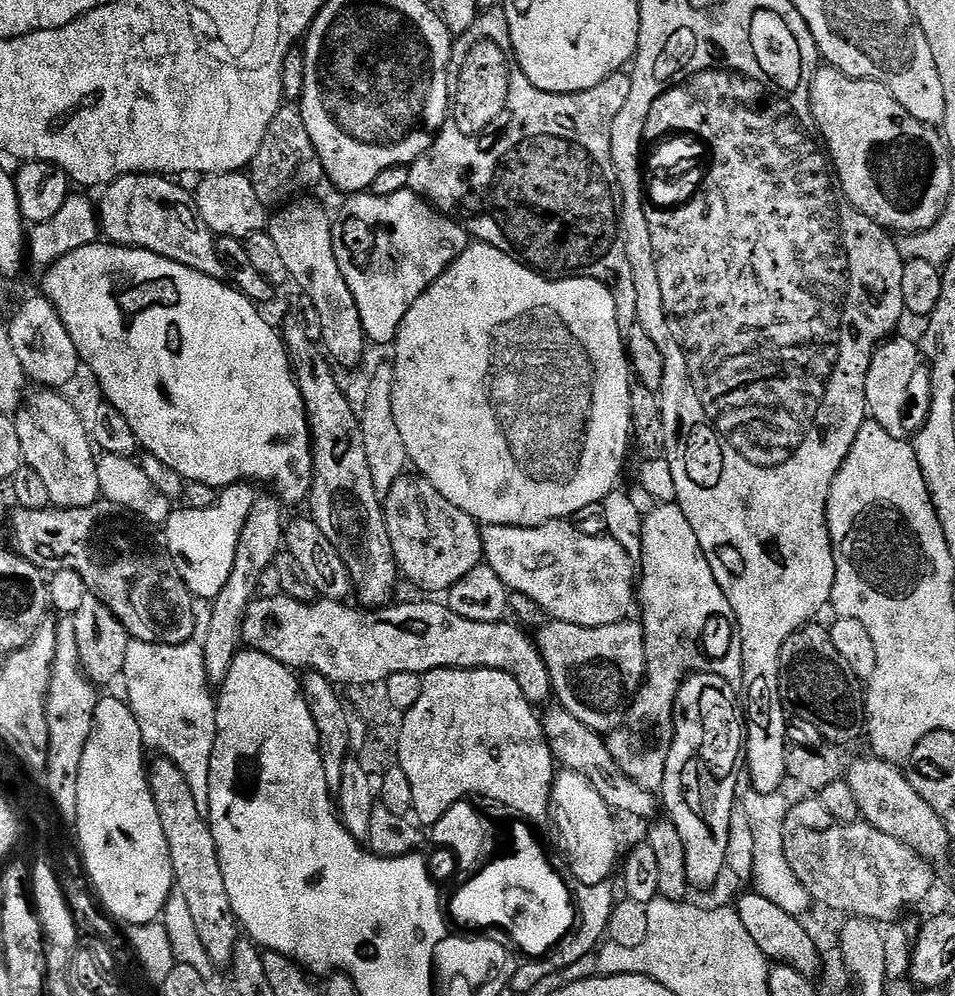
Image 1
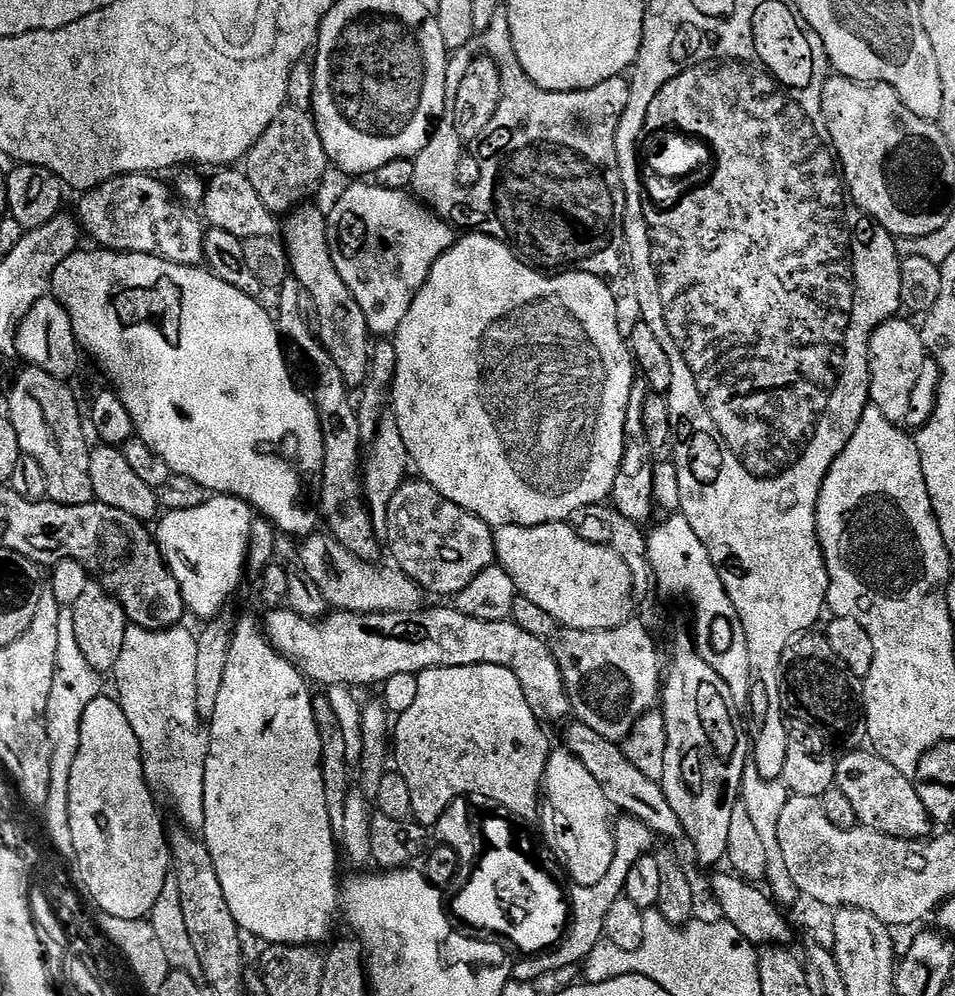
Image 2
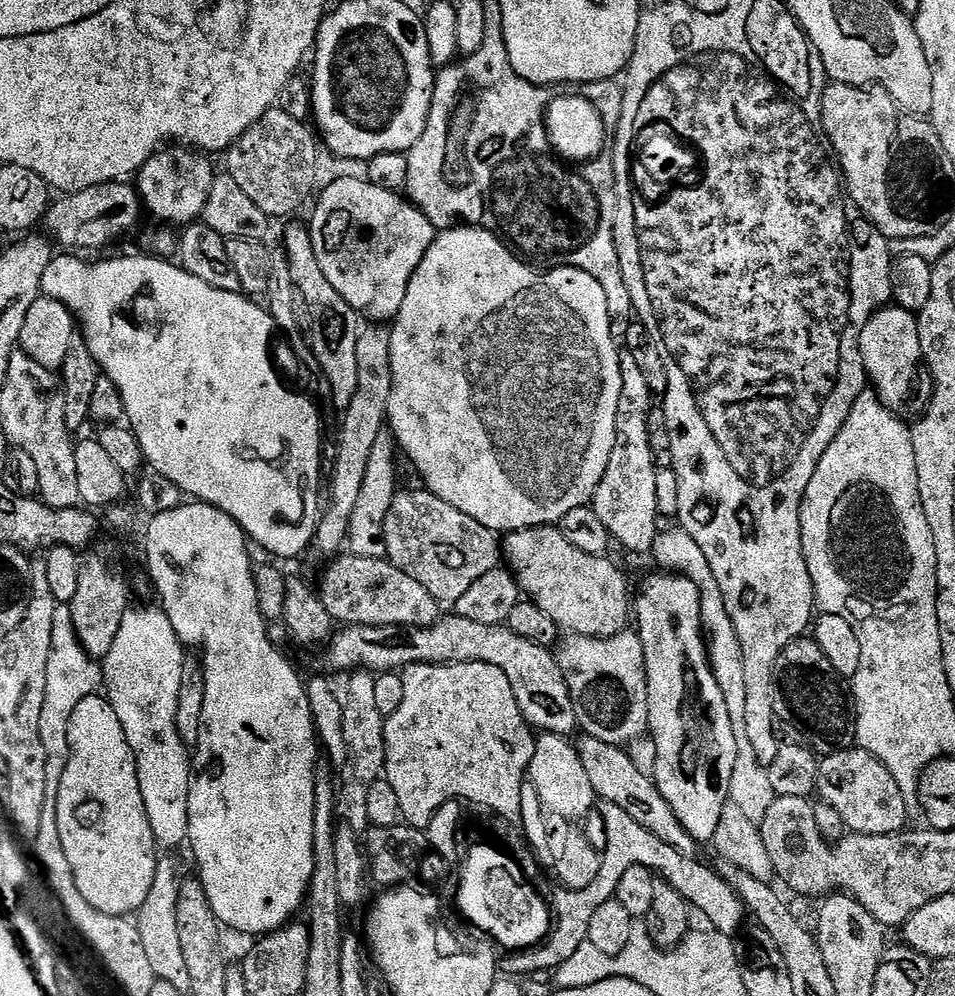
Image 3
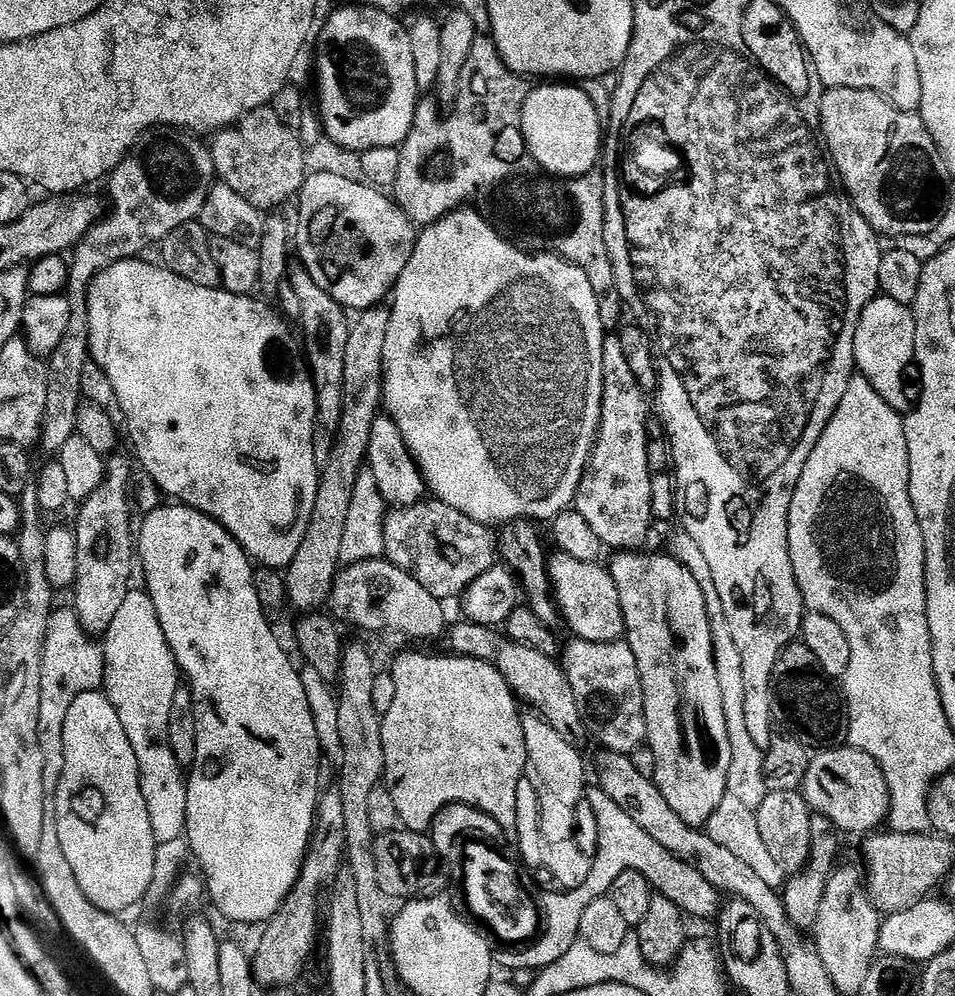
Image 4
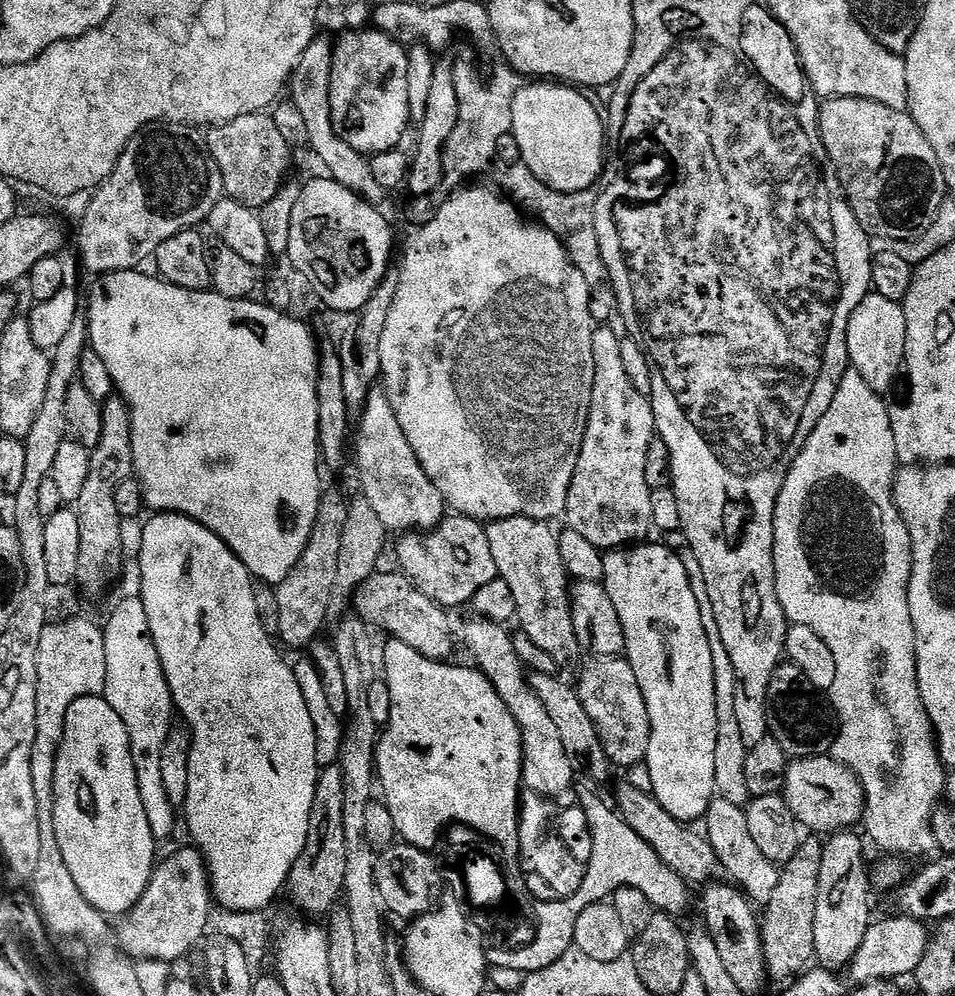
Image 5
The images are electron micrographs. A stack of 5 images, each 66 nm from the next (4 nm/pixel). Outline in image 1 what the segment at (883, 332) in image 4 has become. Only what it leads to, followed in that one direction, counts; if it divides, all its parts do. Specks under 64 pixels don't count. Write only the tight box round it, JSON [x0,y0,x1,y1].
[866,338,932,440]

